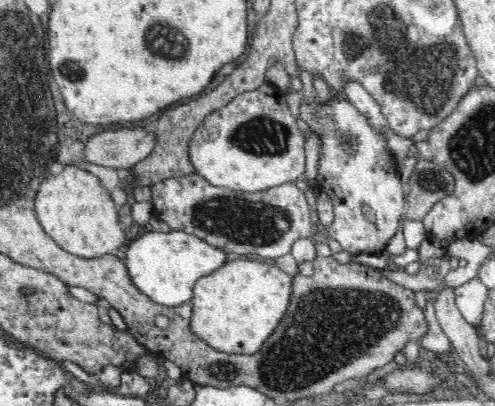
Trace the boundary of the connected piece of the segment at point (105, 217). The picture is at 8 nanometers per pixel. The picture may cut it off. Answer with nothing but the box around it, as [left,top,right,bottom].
[34,167,128,259]

